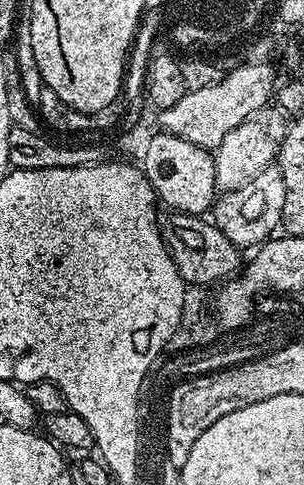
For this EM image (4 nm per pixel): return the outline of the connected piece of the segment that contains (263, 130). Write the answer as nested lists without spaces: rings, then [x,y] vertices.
[[[268,105],[250,114],[241,125],[226,133],[225,139],[213,151],[216,188],[220,192],[236,191],[241,189],[241,185],[249,185],[249,181],[272,166],[276,162],[283,138],[287,135],[288,126],[288,116],[278,106]]]

